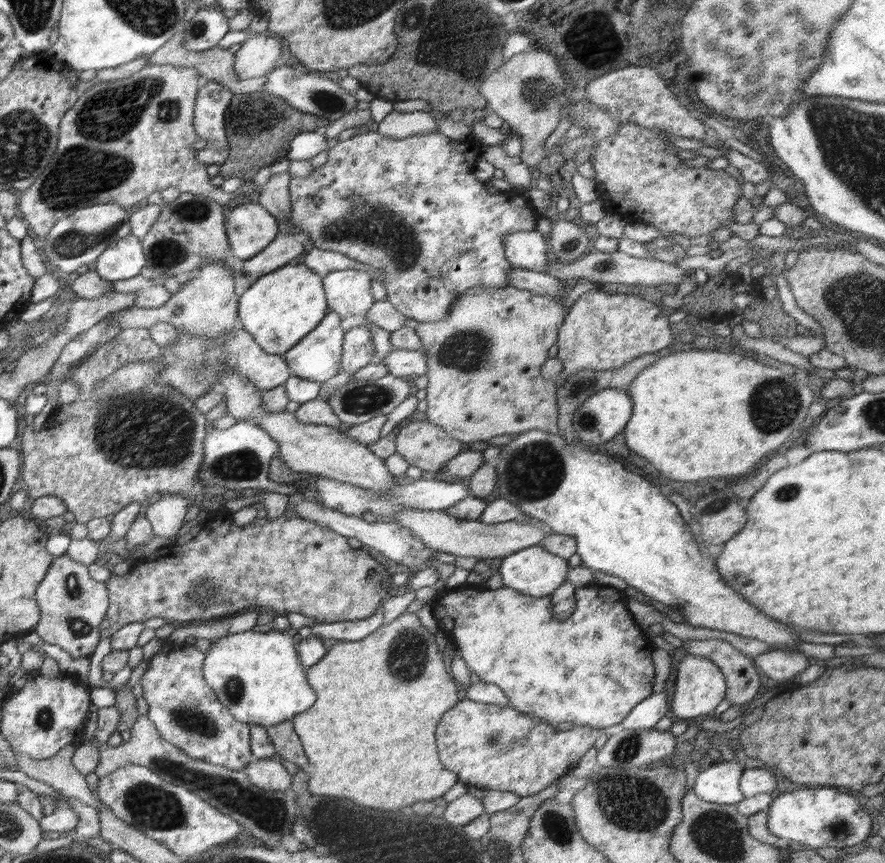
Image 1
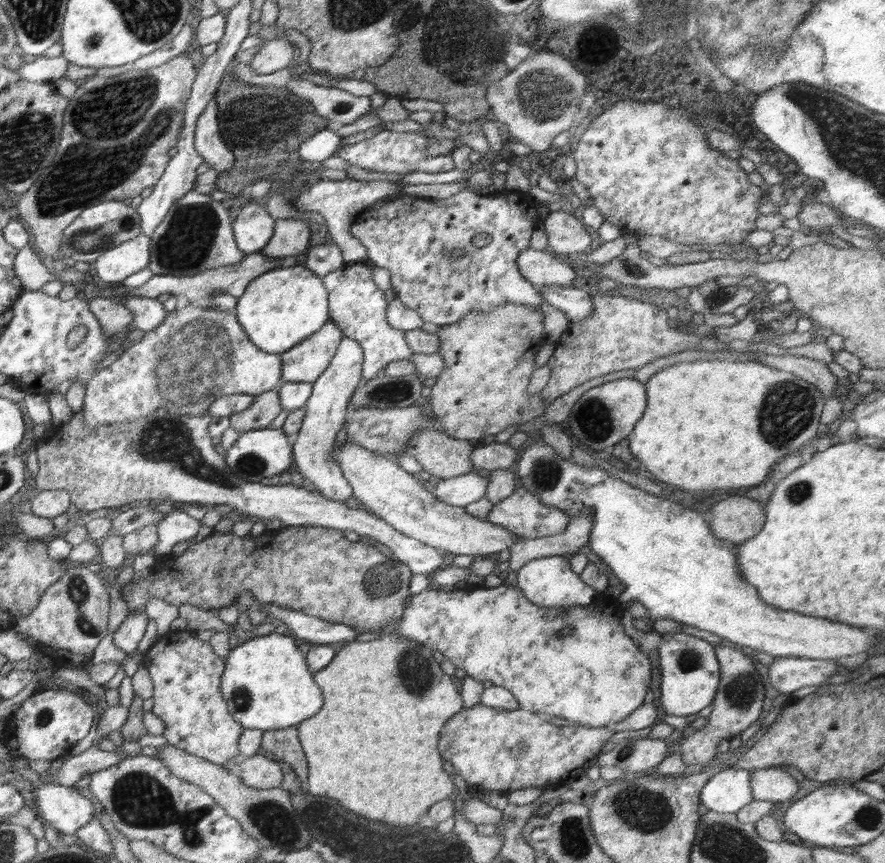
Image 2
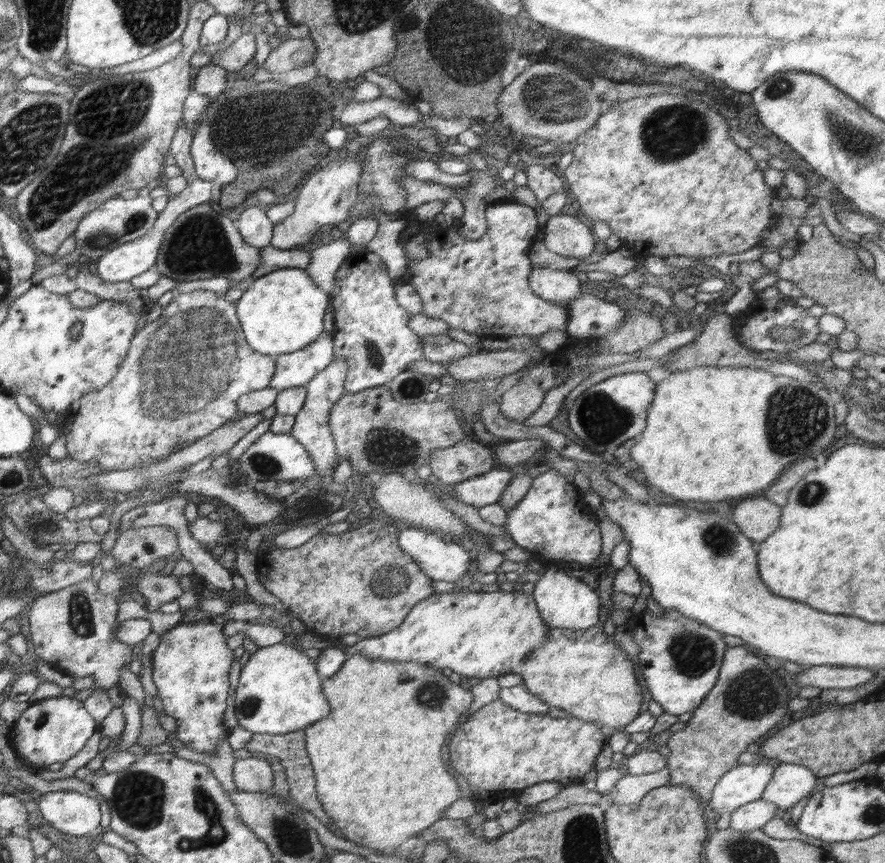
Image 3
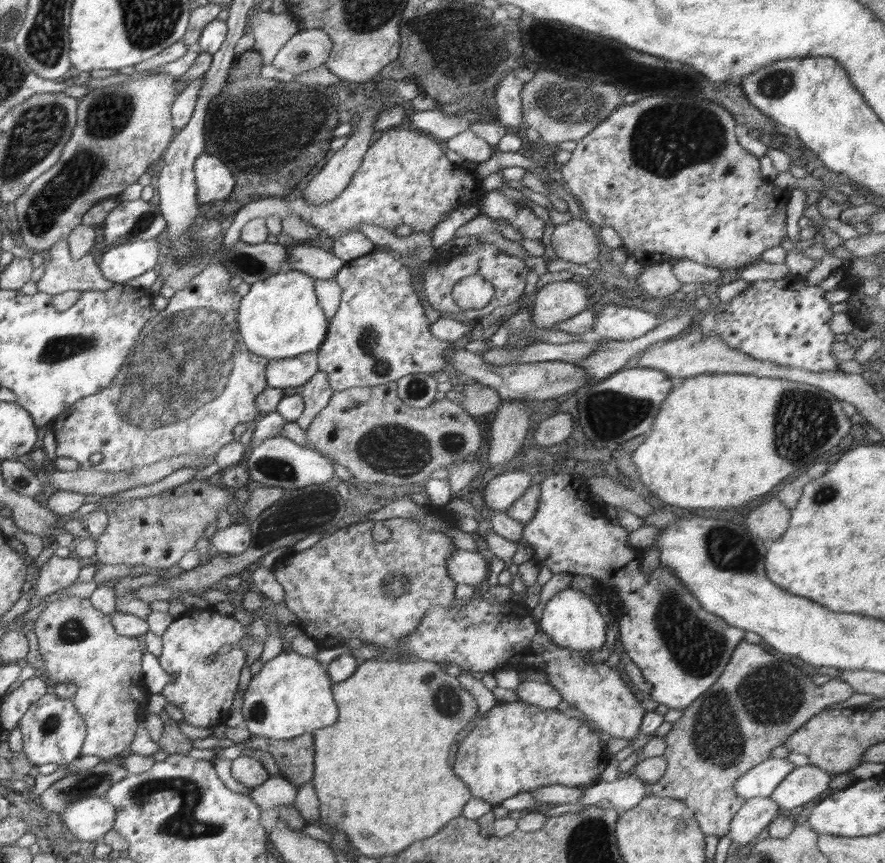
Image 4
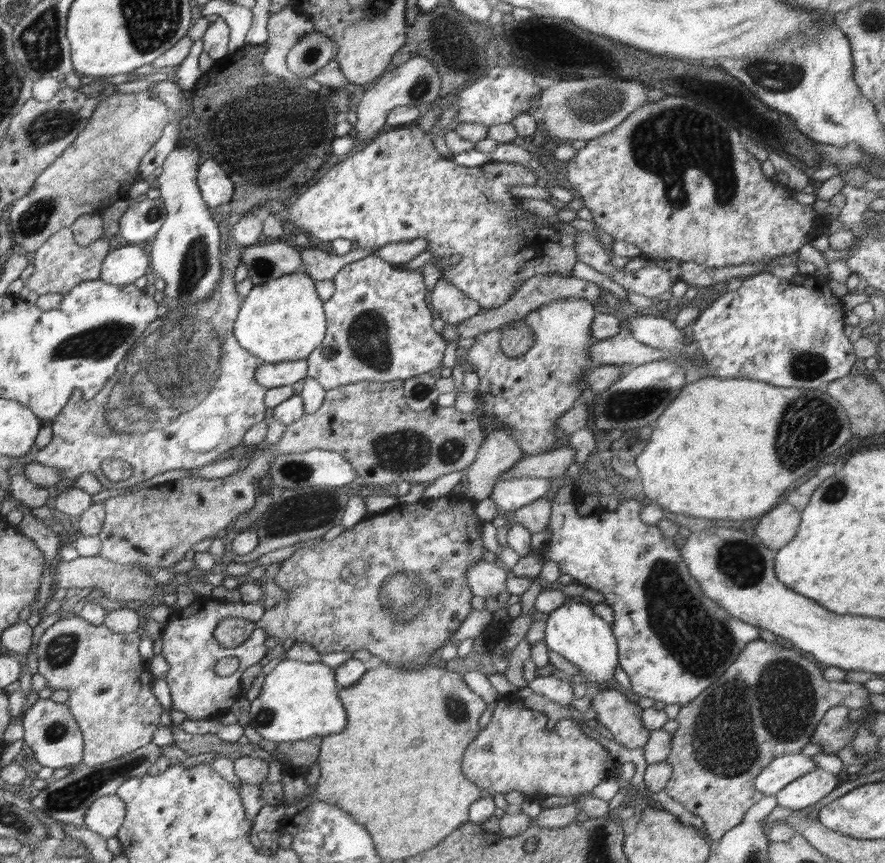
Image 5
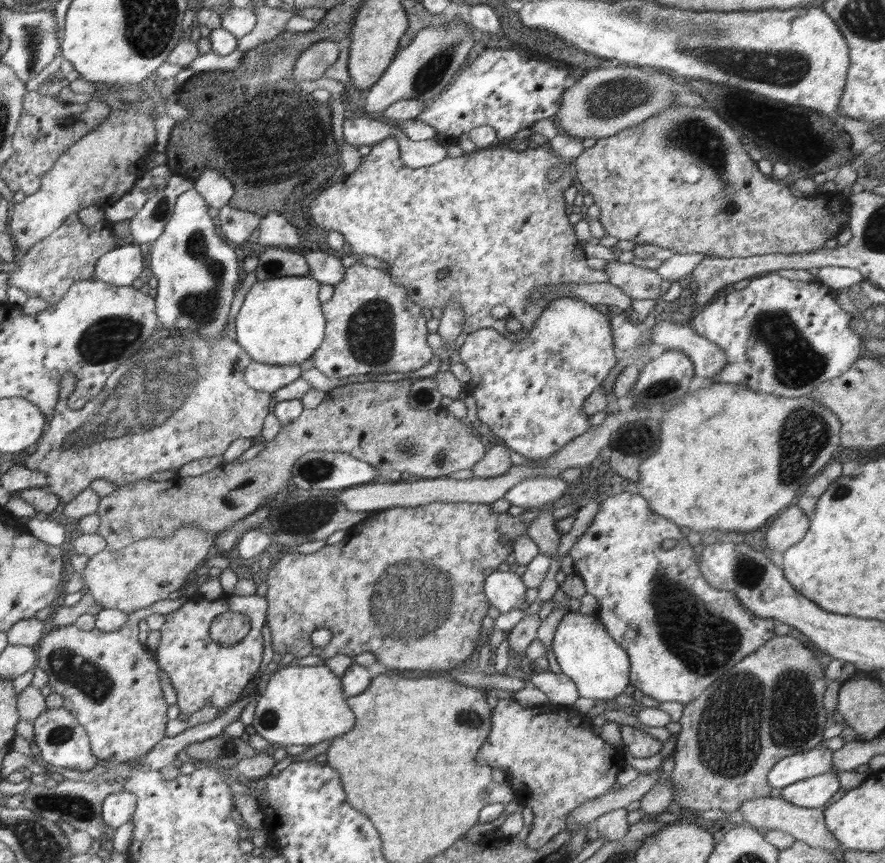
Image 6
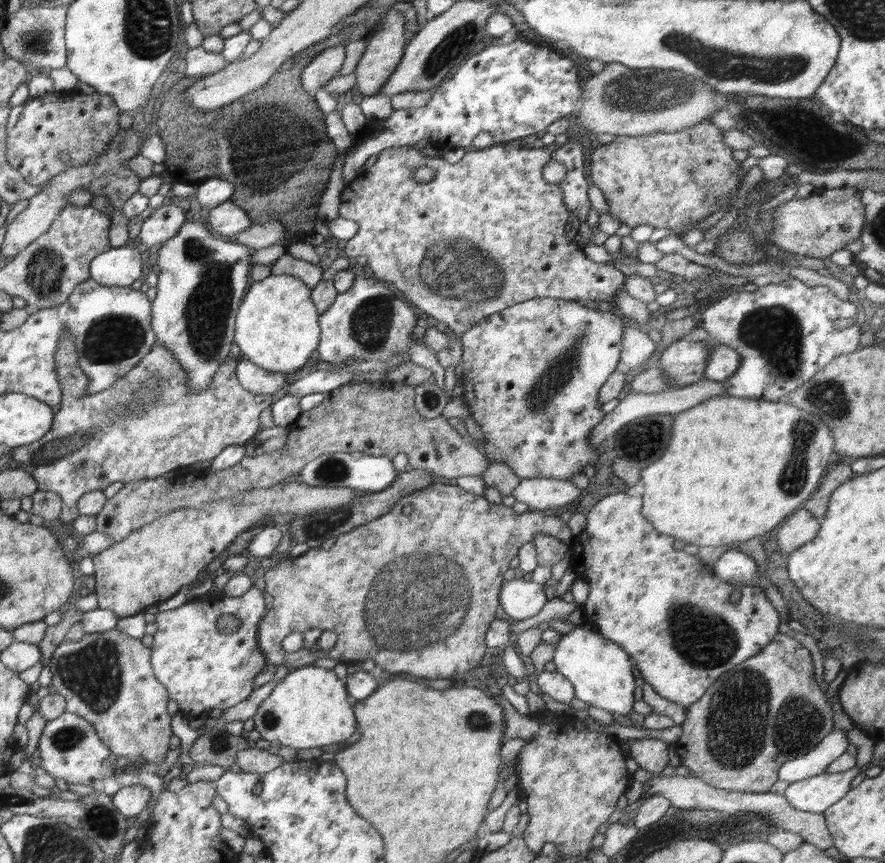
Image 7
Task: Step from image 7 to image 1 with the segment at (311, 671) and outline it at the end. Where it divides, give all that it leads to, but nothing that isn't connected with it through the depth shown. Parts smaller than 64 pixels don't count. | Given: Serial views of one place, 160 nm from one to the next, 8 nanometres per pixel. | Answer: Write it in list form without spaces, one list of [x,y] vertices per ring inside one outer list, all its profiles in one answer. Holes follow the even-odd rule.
[[[246,631],[217,639],[212,646],[205,653],[204,679],[213,687],[217,698],[230,709],[230,715],[238,722],[262,727],[280,724],[284,720],[292,720],[298,714],[305,713],[317,700],[316,691],[309,685],[308,669],[304,665],[300,666],[299,654],[296,654],[294,640],[292,636],[288,636],[288,632]]]

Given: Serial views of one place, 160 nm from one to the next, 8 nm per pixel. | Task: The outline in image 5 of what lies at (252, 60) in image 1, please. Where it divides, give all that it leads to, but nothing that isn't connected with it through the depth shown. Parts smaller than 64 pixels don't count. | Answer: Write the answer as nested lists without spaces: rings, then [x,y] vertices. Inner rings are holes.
[[[314,30],[288,51],[285,58],[288,70],[298,78],[310,77],[335,58],[338,48],[326,34]]]

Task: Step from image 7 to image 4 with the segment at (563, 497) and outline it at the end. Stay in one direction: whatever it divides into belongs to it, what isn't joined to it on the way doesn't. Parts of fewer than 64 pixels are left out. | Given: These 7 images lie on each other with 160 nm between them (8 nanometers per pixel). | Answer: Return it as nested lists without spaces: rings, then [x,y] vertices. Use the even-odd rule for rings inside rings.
[[[516,465],[487,482],[484,493],[488,508],[505,512],[532,486],[532,477]]]

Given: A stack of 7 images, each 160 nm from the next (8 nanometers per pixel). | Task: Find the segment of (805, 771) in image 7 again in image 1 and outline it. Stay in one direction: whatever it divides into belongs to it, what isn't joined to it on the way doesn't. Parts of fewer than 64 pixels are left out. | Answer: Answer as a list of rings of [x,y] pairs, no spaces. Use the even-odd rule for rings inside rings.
[[[720,759],[698,774],[692,792],[704,802],[737,806],[745,798],[740,791],[745,768],[737,759]]]

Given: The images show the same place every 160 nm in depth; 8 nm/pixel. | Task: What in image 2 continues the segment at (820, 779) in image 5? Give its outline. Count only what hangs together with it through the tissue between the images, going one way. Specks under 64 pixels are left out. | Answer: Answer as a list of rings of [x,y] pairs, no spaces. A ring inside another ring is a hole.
[[[768,767],[751,770],[752,799],[770,800],[773,804],[781,804],[792,800],[799,790],[797,780],[784,769]]]

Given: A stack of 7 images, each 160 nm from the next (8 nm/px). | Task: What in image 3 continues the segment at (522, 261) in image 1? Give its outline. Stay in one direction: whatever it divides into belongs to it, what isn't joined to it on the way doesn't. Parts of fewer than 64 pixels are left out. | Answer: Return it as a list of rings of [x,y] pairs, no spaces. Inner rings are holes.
[[[534,268],[530,274],[529,286],[539,297],[568,308],[580,294],[580,282],[572,272],[552,268]]]

